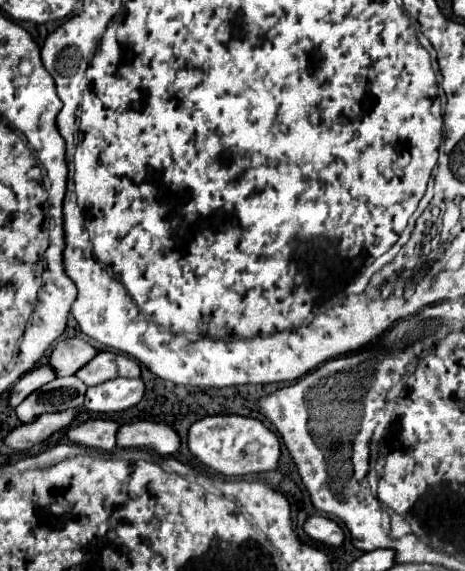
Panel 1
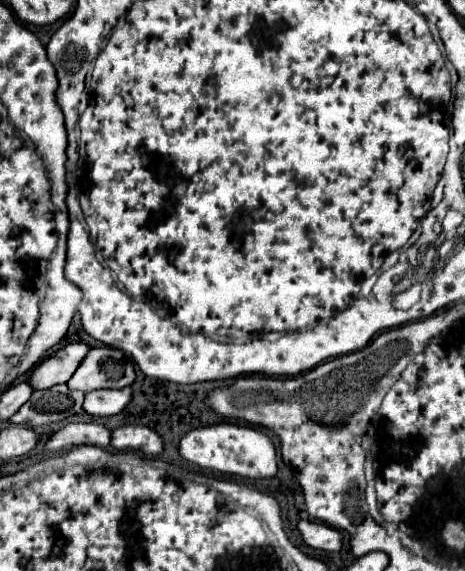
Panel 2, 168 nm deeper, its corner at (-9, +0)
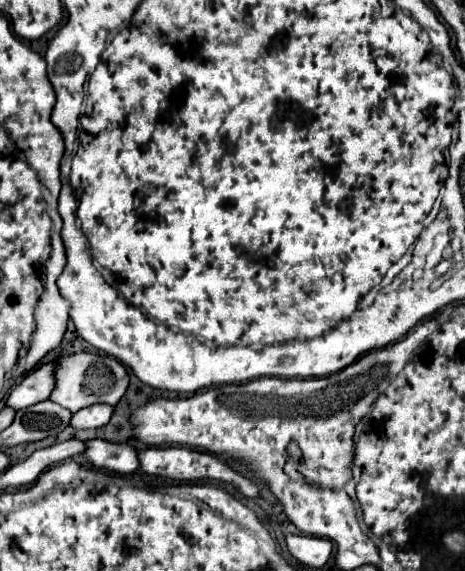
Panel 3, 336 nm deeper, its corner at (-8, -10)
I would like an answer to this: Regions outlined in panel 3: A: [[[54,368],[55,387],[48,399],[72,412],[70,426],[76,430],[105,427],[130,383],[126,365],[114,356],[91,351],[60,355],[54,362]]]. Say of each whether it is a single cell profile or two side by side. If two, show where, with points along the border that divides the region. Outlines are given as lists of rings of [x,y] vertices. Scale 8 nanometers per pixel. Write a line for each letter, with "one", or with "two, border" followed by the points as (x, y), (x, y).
A: two, border (113, 407), (106, 403), (93, 403), (81, 407), (72, 413)

